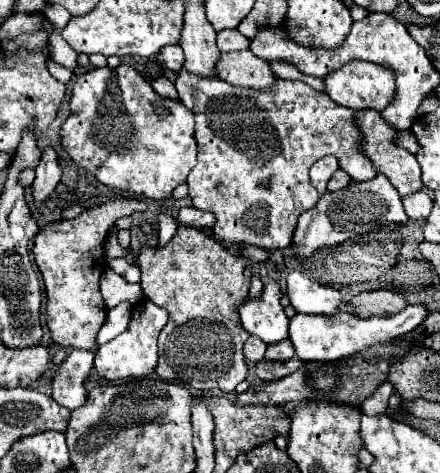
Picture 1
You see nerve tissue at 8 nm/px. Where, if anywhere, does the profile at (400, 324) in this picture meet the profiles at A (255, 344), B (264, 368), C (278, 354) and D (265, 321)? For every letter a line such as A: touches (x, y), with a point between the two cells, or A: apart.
A: apart
B: touches (301, 358)
C: touches (293, 345)
D: touches (288, 328)

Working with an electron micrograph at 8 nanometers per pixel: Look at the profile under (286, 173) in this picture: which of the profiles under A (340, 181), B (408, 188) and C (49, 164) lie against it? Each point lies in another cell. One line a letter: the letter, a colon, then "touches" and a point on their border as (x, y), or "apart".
A: touches (346, 172)
B: touches (359, 144)
C: apart

